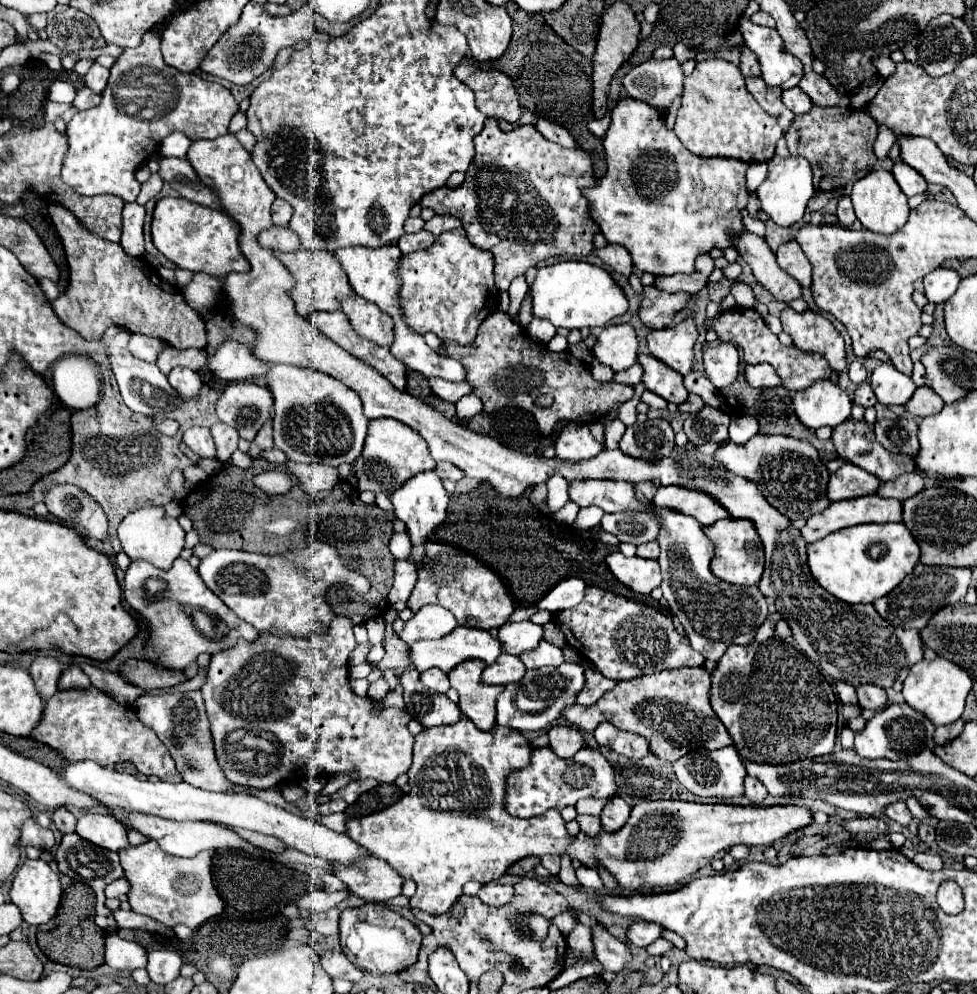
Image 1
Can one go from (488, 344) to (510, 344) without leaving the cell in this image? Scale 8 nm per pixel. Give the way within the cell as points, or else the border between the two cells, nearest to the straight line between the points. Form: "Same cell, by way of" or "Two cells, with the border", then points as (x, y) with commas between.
Same cell, by way of (491, 351), (503, 348)

